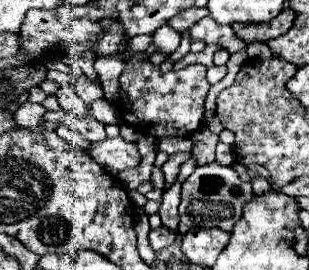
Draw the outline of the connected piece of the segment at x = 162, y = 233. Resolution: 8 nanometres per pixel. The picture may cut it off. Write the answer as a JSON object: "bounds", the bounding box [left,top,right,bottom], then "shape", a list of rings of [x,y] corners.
{"bounds":[150,227,176,251],"shape":[[[166,227],[152,229],[152,231],[150,231],[150,247],[152,247],[154,251],[160,251],[160,249],[168,247],[168,245],[174,241],[174,237],[176,237],[176,233],[172,233],[172,231],[166,229]]]}

